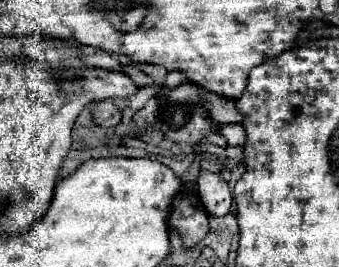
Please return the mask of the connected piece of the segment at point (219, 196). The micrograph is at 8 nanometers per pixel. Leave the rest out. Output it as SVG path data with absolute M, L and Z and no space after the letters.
M200 172L198 178L198 192L202 206L210 216L226 216L232 206L232 194L228 182L220 172Z

